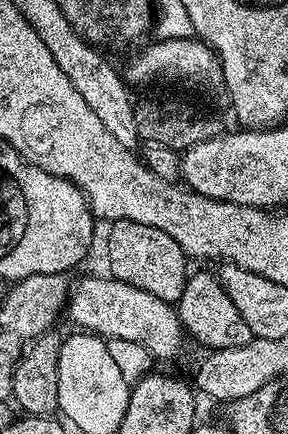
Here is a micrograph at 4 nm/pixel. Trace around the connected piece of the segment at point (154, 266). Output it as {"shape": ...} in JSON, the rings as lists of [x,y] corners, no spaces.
{"shape":[[[121,221],[113,229],[114,243],[110,246],[110,258],[114,261],[113,277],[144,288],[165,302],[176,304],[180,301],[188,279],[188,255],[182,250],[181,243],[168,232],[139,222]]]}

